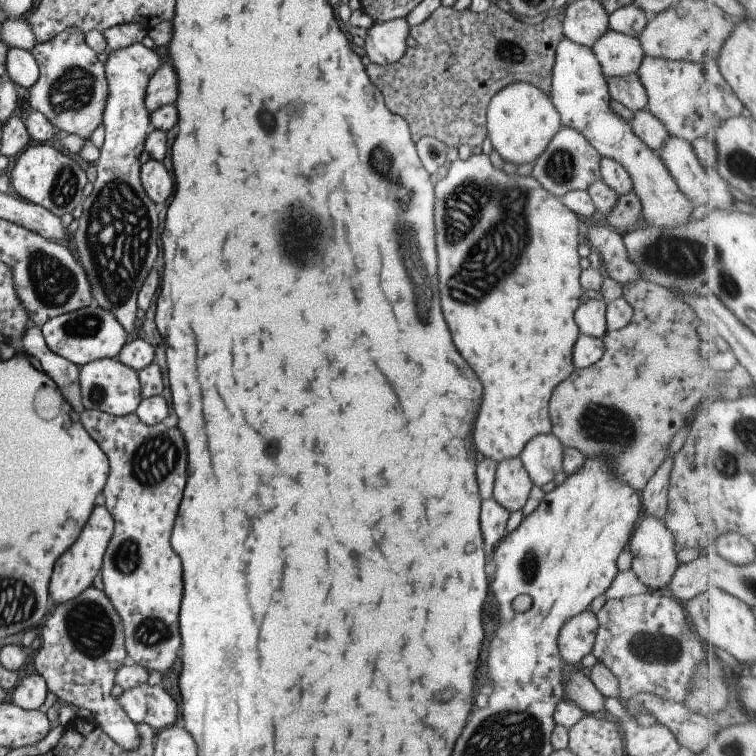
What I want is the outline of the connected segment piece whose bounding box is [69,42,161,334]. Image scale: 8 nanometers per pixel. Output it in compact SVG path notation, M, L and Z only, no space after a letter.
M135 42L131 44L131 46L127 46L127 48L119 48L119 50L111 50L107 54L107 58L103 63L103 70L105 71L105 76L108 84L108 93L107 100L105 101L105 106L102 112L102 121L101 125L104 130L104 140L99 149L99 157L95 162L93 162L96 167L96 178L94 180L93 188L91 193L84 198L82 202L82 211L81 215L78 218L76 224L73 225L70 233L70 247L75 250L75 257L78 260L81 268L83 268L83 272L85 272L85 276L88 278L89 286L92 288L92 300L95 304L99 305L103 310L109 310L111 314L116 318L117 322L123 326L123 330L129 334L135 330L135 312L137 312L137 292L139 292L139 288L141 288L141 284L143 284L143 280L145 280L145 276L149 274L149 270L154 268L155 258L157 258L157 253L159 252L159 246L157 246L157 242L159 242L159 216L157 213L160 209L160 206L156 205L152 200L147 198L147 194L143 190L141 183L139 182L139 170L142 165L139 162L139 154L144 150L144 140L145 136L147 136L148 132L151 130L150 122L149 122L149 110L145 108L145 86L147 86L147 80L151 78L151 74L157 70L160 66L159 58L157 54L153 51L153 49L145 47L141 42Z

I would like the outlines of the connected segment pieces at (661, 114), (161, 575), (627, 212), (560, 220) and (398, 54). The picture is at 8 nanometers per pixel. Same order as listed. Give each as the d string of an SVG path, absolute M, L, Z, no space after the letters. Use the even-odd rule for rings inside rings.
M643 56L636 75L645 89L646 109L663 124L668 134L687 142L708 133L715 135L724 122L746 113L744 103L739 101L740 96L730 86L717 61L683 62Z
M84 410L79 420L83 430L88 431L89 436L101 447L109 465L101 494L105 500L102 506L113 521L113 532L99 570L102 591L123 624L126 661L139 664L149 673L163 673L171 668L179 650L177 620L181 602L181 566L179 558L169 548L169 534L185 484L185 444L177 428L169 428L161 422L147 426L137 418L136 413L113 416L98 410Z
M629 190L627 194L617 197L617 202L611 208L611 212L604 216L604 223L622 234L640 225L640 212L639 198L633 190Z
M473 151L466 159L453 159L446 163L447 172L443 180L435 184L435 244L437 244L437 280L439 280L439 292L441 292L441 304L443 304L443 318L451 332L453 346L463 356L463 360L471 366L471 370L477 374L483 396L481 396L481 410L477 414L475 422L475 434L473 444L475 450L481 452L485 458L495 460L495 463L507 458L519 456L523 447L533 436L547 434L550 432L550 420L548 415L547 402L551 396L551 390L557 386L557 382L565 380L573 366L571 366L571 350L579 336L577 326L573 322L573 310L579 306L581 296L581 284L579 284L579 254L577 246L580 244L580 236L577 228L577 217L568 208L563 206L560 198L549 194L541 188L541 185L533 176L520 176L517 172L505 173L501 168L495 170L491 166L489 157L481 151ZM531 212L531 228L525 224L525 216Z
M404 17L372 24L366 30L362 47L370 62L381 66L397 62L407 50L409 29Z

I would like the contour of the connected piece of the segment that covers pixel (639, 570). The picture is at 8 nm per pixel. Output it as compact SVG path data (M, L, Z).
M641 513L640 518L636 521L629 540L629 552L632 560L630 564L631 572L635 573L637 580L647 588L647 591L665 592L667 582L671 580L673 572L679 561L684 555L677 555L673 546L673 536L669 534L669 530L663 526L664 522L649 516L649 514Z

